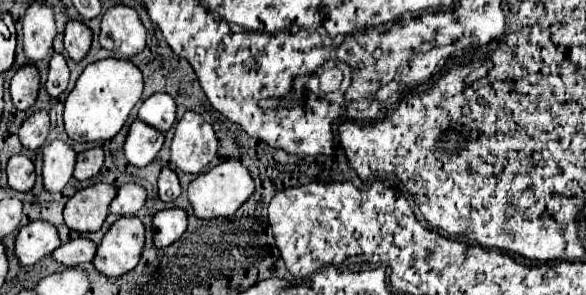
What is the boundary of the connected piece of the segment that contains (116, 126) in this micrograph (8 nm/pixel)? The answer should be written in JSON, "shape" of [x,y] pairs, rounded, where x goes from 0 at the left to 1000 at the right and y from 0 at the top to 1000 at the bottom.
{"shape":[[[176,200],[148,220],[111,342],[108,403],[118,471],[135,485],[193,471],[203,451],[203,437],[213,424],[241,315],[244,315],[241,241],[224,207]]]}

